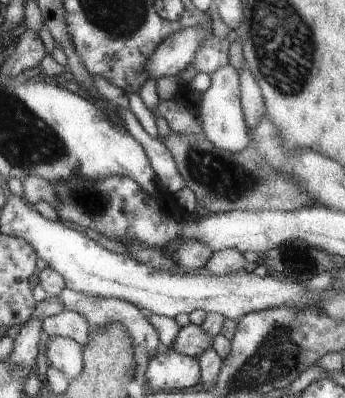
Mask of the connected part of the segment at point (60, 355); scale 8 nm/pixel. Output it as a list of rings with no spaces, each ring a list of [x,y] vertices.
[[[62,336],[49,338],[45,348],[47,362],[68,378],[75,378],[82,368],[82,347],[74,340]]]

